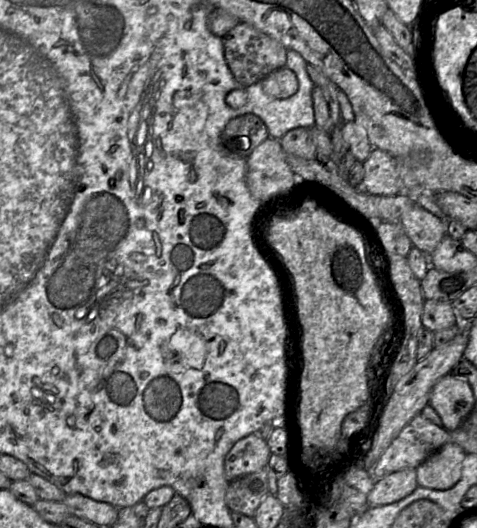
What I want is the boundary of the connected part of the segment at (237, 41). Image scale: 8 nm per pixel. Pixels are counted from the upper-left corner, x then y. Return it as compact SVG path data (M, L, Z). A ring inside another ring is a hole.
M239 23L222 39L226 63L234 79L243 86L259 82L272 72L286 65L288 50L280 42L247 23Z

